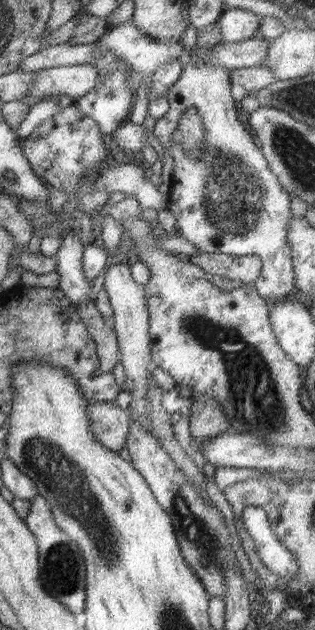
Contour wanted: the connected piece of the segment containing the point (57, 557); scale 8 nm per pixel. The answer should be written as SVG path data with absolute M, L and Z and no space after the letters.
M43 496L30 501L29 515L24 519L29 531L35 536L39 548L40 581L43 588L61 601L73 614L83 614L86 601L86 564L78 545L57 528L49 502Z

